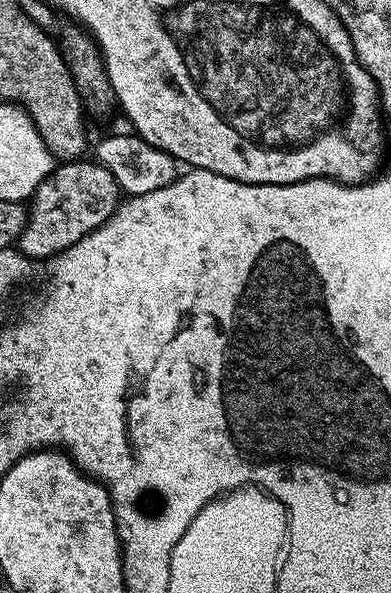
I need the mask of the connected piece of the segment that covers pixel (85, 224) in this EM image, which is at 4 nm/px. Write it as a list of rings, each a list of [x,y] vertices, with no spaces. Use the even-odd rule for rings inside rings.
[[[65,161],[54,166],[53,172],[33,190],[25,228],[16,241],[26,259],[48,260],[78,243],[84,235],[90,235],[96,227],[102,227],[117,212],[123,192],[115,177],[107,173],[103,164],[85,162]]]

